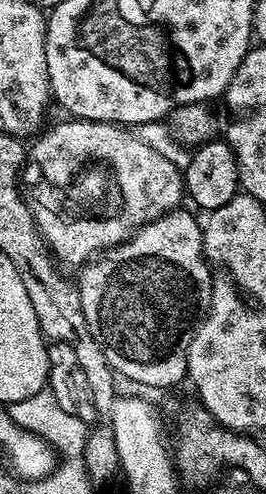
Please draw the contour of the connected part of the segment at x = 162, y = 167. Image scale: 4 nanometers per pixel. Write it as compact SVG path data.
M65 121L69 122L46 129L36 139L38 142L28 147L19 186L56 261L65 268L80 268L112 246L132 238L140 227L178 209L183 202L185 183L179 166L143 139L136 138L132 129L112 122Z

